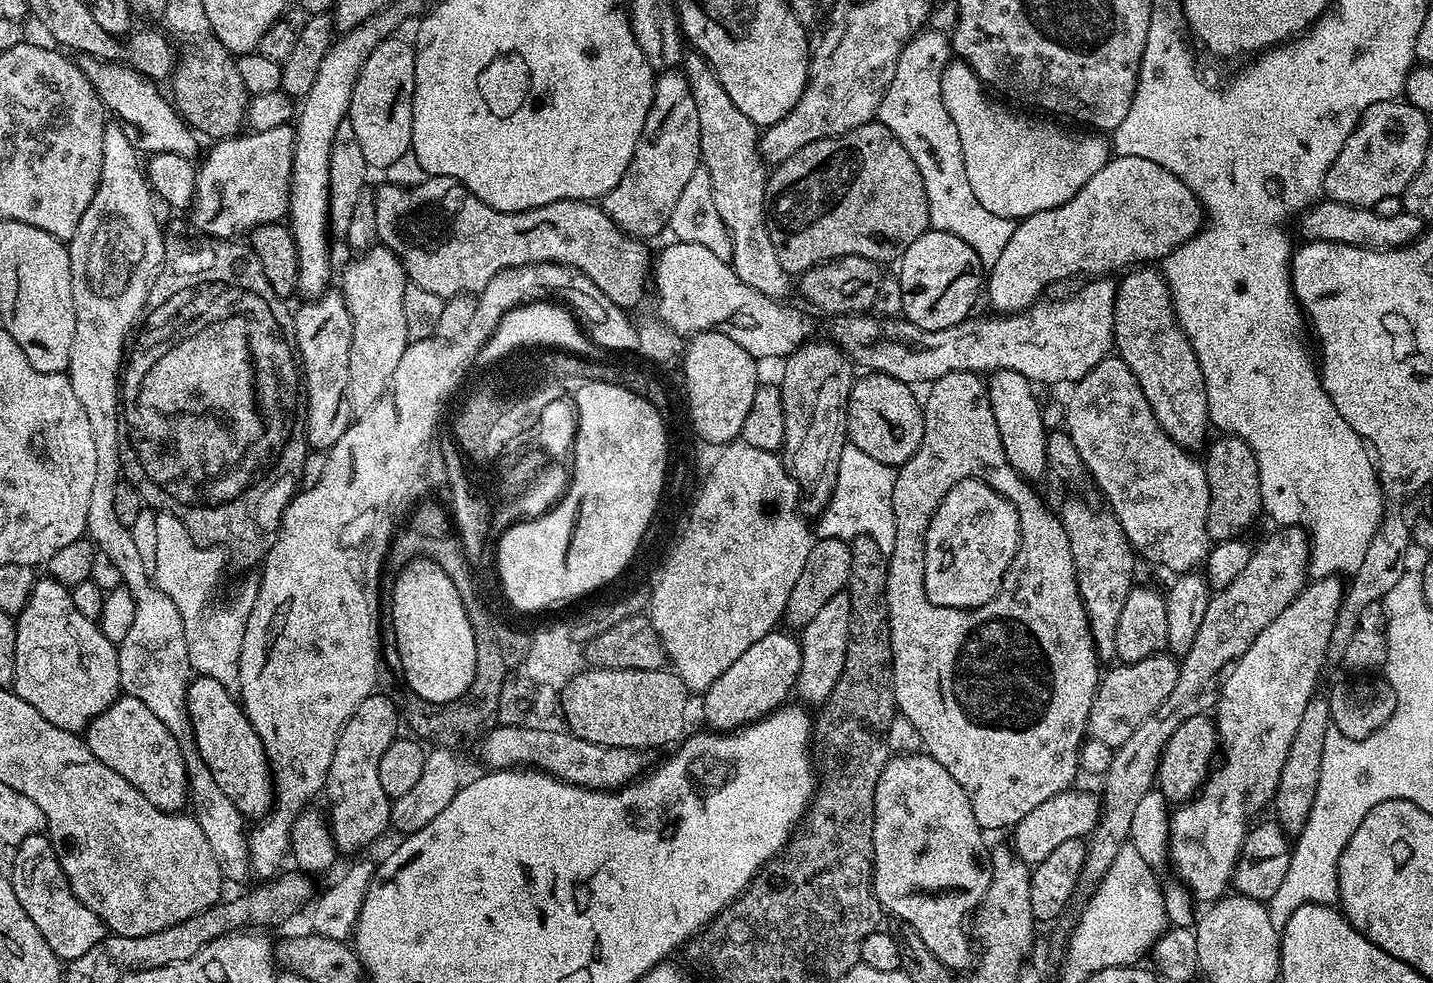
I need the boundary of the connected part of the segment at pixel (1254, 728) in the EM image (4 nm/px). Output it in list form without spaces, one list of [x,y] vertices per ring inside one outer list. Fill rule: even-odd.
[[[1334,576],[1309,583],[1300,596],[1294,598],[1294,602],[1286,606],[1286,610],[1282,610],[1282,614],[1278,614],[1278,618],[1274,618],[1274,622],[1270,622],[1270,626],[1266,626],[1258,638],[1254,638],[1246,654],[1242,654],[1223,677],[1220,698],[1214,709],[1218,748],[1222,753],[1218,767],[1205,780],[1198,795],[1179,805],[1170,816],[1170,864],[1176,867],[1177,874],[1181,876],[1177,877],[1197,901],[1215,902],[1229,891],[1244,839],[1250,831],[1248,819],[1273,803],[1282,766],[1286,763],[1291,743],[1298,731],[1298,722],[1302,719],[1306,704],[1317,691],[1320,671],[1326,668],[1324,655],[1330,642],[1330,630],[1334,630],[1334,622],[1338,618],[1340,603],[1346,591],[1345,585],[1340,583]]]

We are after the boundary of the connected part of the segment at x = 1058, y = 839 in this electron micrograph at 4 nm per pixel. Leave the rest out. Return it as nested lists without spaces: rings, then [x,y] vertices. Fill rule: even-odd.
[[[1069,790],[1054,794],[1054,798],[1042,802],[1042,806],[1038,806],[1034,810],[1030,810],[1030,814],[1026,814],[1026,818],[1022,818],[1014,825],[1014,831],[1011,833],[1013,842],[1011,841],[1011,843],[1014,845],[1016,855],[1025,860],[1029,866],[1035,866],[1046,858],[1050,858],[1050,853],[1057,846],[1062,846],[1062,842],[1087,838],[1096,829],[1102,811],[1101,797],[1097,793],[1095,796],[1092,792],[1076,791]]]

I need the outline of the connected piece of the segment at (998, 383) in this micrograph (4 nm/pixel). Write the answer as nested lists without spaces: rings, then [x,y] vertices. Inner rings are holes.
[[[998,370],[987,377],[986,383],[1002,450],[1005,451],[1010,466],[1016,471],[1024,468],[1021,476],[1025,472],[1036,472],[1040,464],[1048,468],[1048,432],[1046,427],[1044,428],[1044,416],[1040,413],[1040,404],[1036,401],[1037,389],[1033,381],[1027,380],[1025,376],[1014,370]]]

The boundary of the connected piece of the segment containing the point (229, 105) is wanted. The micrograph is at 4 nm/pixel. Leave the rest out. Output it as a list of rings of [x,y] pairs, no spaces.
[[[196,38],[185,52],[179,53],[172,69],[170,99],[184,123],[197,133],[213,136],[213,141],[237,135],[246,124],[249,94],[238,75],[237,57],[214,38]]]

